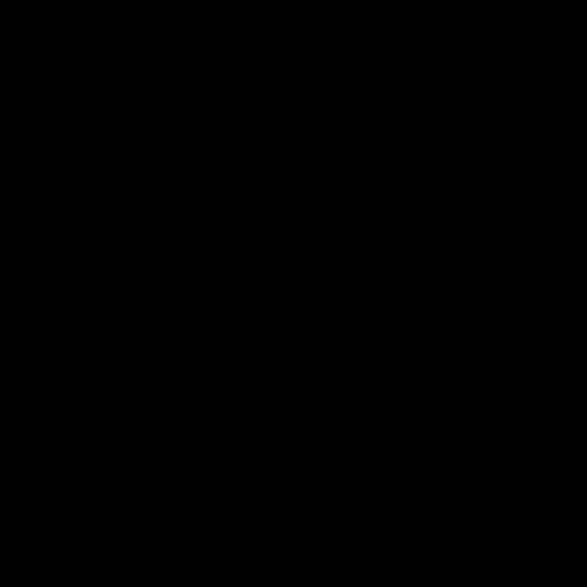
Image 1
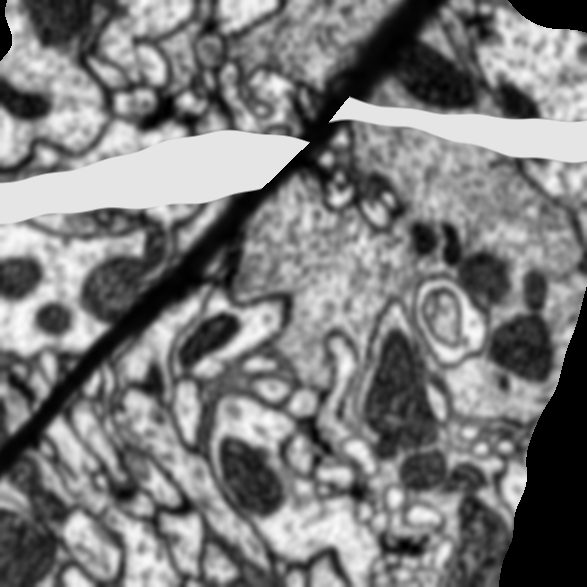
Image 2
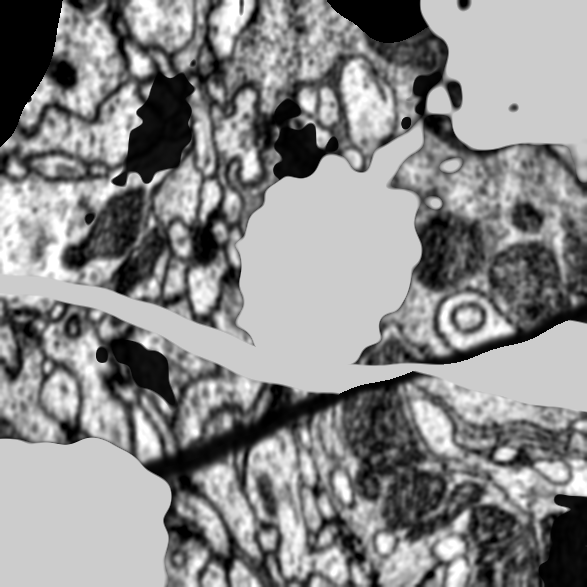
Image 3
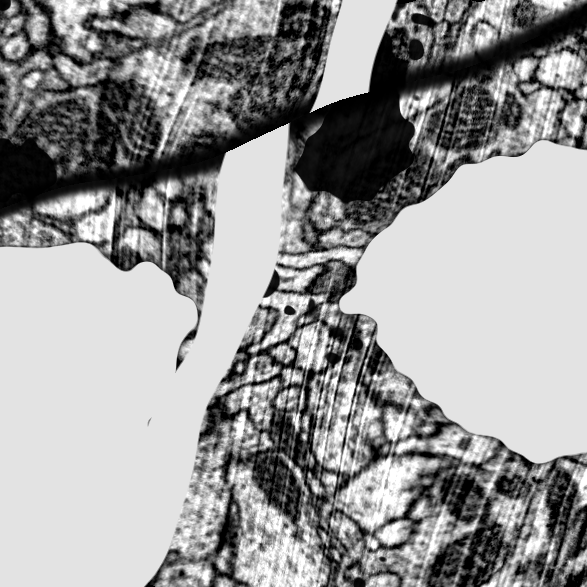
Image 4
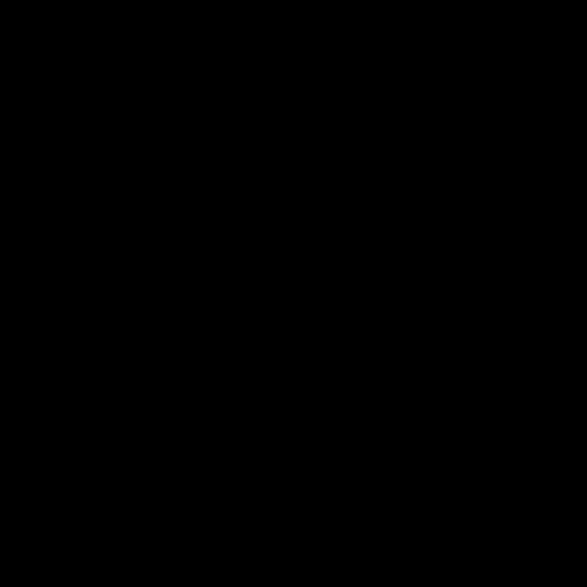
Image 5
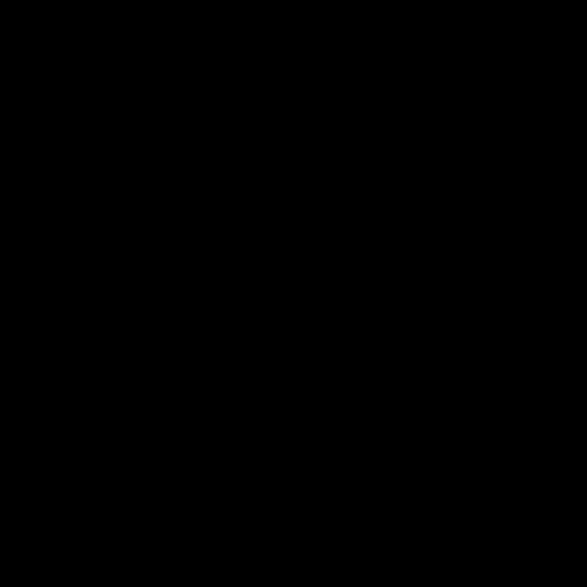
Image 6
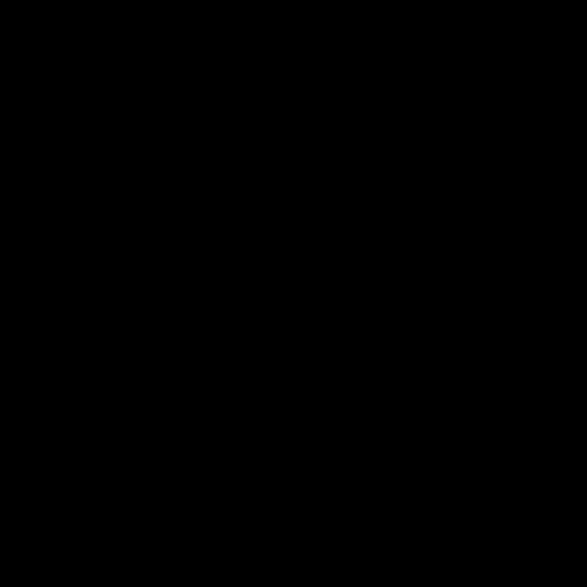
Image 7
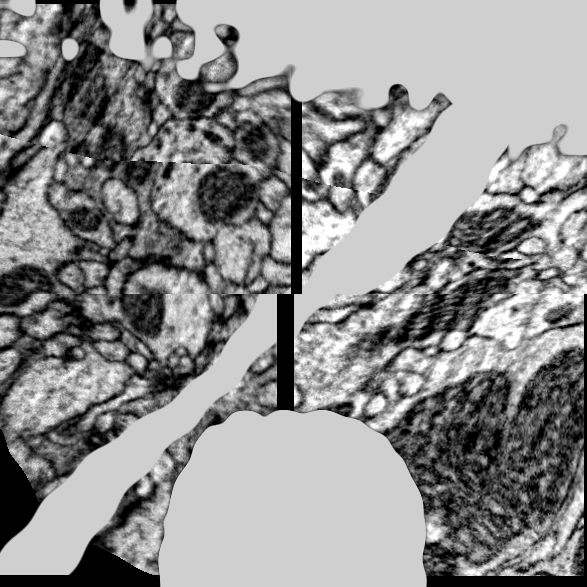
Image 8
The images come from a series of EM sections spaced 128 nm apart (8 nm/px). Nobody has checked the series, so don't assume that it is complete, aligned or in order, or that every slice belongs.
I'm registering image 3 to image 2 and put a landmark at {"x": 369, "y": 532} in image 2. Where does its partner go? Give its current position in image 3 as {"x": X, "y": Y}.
{"x": 363, "y": 584}

